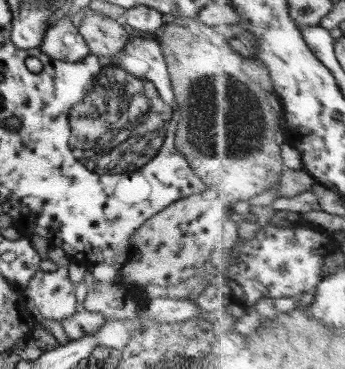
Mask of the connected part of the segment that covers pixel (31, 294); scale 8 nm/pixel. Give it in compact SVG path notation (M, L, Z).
M37 269L23 289L26 310L41 324L44 320L60 322L75 313L76 295L71 273L42 272Z

